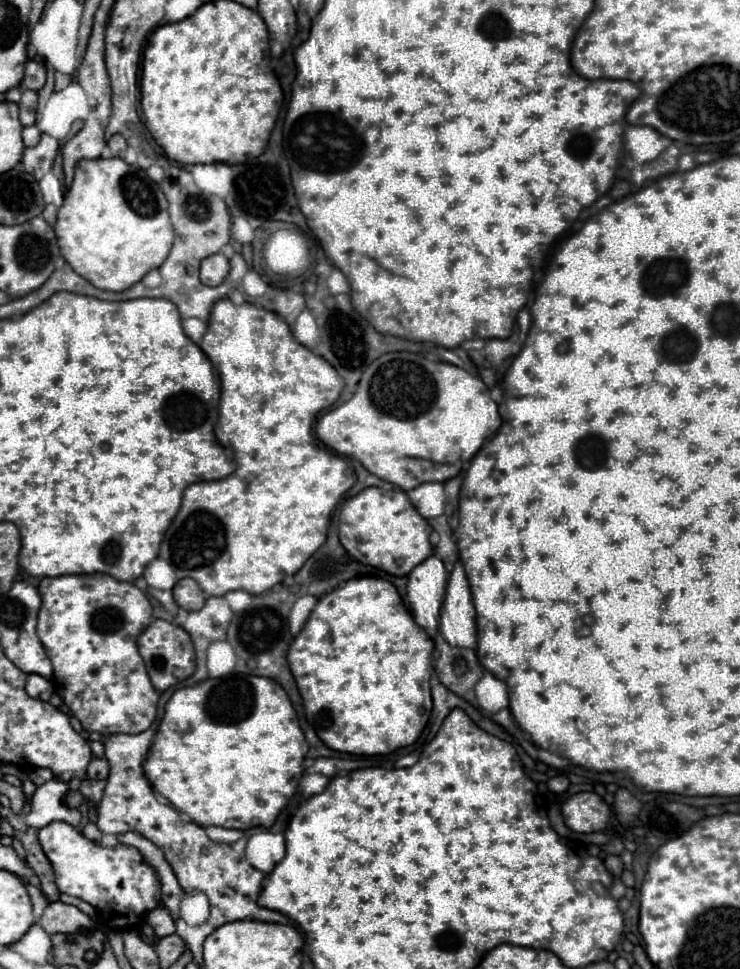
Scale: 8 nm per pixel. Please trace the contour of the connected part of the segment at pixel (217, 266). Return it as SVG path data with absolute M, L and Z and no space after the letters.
M216 252L212 256L208 256L202 266L200 266L200 280L206 286L218 286L224 282L224 278L230 272L230 262L222 252Z

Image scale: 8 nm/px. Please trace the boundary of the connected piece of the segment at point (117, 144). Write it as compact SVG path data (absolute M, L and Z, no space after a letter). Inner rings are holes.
M114 134L110 140L108 140L108 148L112 150L112 156L118 156L118 158L124 158L124 152L126 152L126 140L120 136L120 134Z

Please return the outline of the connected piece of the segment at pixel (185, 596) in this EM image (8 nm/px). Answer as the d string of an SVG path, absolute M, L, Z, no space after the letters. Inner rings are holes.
M182 578L174 586L174 600L184 610L200 610L206 602L204 592L200 590L200 586L192 578Z

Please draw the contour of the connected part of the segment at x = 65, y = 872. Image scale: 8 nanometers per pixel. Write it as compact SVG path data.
M66 822L48 824L40 830L38 840L52 864L58 890L94 906L110 928L136 926L148 912L160 906L162 896L156 870L144 862L134 846L116 844L114 848L108 848L96 844Z

